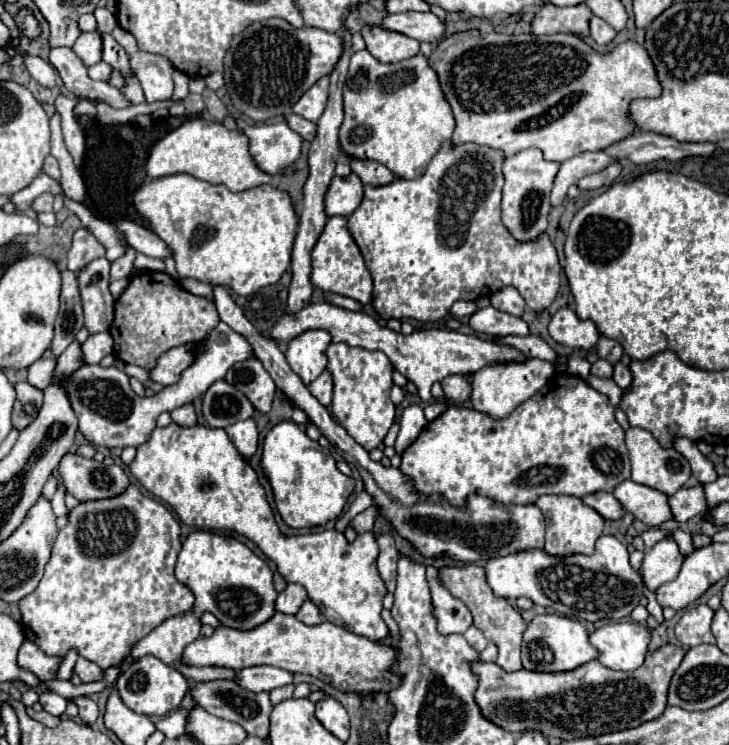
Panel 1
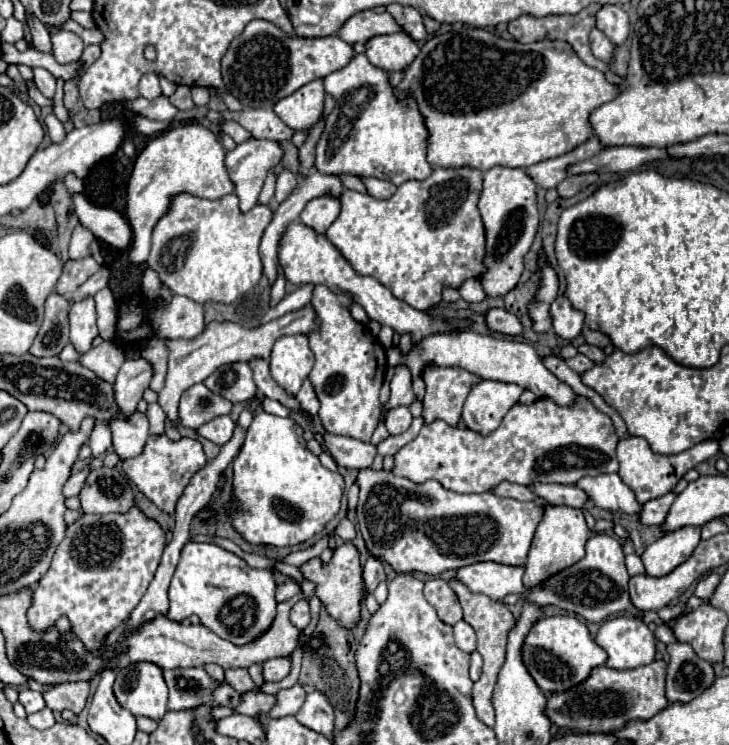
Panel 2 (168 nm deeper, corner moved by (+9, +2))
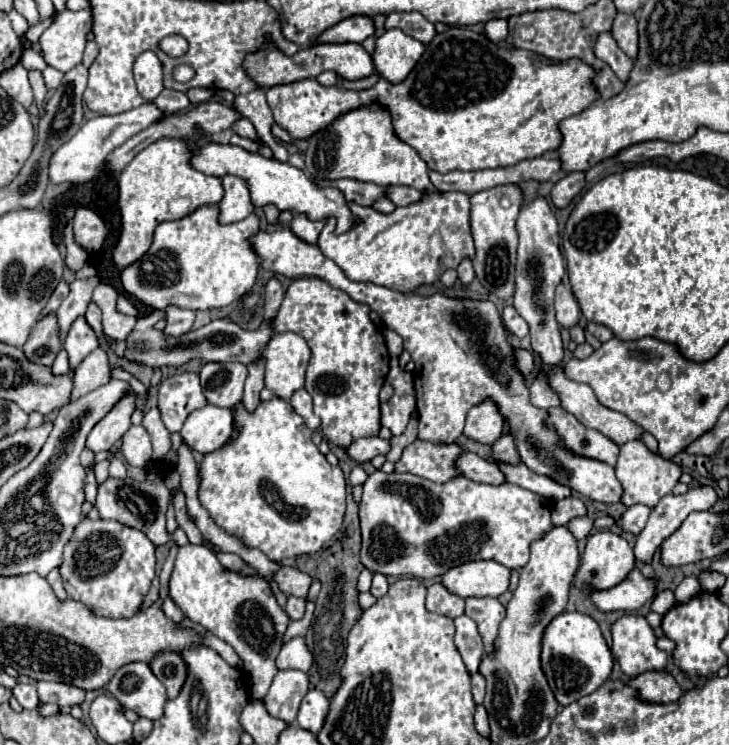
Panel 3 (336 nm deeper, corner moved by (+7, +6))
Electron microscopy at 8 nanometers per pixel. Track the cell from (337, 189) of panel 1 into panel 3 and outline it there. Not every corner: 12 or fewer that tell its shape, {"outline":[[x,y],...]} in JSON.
{"outline":[[294,216],[290,230],[304,242],[316,244],[326,220],[312,222]]}

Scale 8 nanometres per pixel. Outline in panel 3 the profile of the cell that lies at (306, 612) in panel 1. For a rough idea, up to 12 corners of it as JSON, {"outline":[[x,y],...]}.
{"outline":[[290,596],[286,600],[286,614],[292,620],[304,616],[306,600]]}

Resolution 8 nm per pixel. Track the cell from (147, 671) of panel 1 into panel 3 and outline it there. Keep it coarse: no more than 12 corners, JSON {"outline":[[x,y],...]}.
{"outline":[[148,664],[122,666],[106,688],[122,708],[158,720],[166,688]]}

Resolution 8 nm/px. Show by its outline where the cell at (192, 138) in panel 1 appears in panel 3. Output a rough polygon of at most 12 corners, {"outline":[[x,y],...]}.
{"outline":[[162,138],[118,178],[114,264],[140,260],[154,228],[218,204],[222,180]]}

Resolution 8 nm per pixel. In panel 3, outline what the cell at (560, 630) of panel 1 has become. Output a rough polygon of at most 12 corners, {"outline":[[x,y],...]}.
{"outline":[[562,612],[542,670],[562,706],[608,680],[612,652],[590,616]]}

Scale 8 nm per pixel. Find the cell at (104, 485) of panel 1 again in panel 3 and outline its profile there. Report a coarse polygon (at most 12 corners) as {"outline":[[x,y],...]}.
{"outline":[[158,462],[144,482],[108,478],[94,506],[100,518],[142,530],[154,546],[189,543],[166,532],[166,488]]}

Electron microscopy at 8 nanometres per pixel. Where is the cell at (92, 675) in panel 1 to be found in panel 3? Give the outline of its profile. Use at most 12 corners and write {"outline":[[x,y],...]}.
{"outline":[[38,682],[42,704],[76,706],[84,690],[62,682]]}

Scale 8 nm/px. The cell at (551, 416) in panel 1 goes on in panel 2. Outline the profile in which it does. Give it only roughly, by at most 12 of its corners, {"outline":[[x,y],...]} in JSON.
{"outline":[[586,396],[514,404],[490,434],[426,424],[394,474],[454,492],[618,472]]}

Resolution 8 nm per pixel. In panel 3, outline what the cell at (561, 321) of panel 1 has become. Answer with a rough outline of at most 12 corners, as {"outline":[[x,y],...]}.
{"outline":[[556,288],[556,318],[564,328],[578,322],[580,306],[572,290]]}

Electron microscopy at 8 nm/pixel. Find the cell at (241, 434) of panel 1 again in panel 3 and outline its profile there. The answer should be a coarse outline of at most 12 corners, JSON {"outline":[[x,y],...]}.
{"outline":[[202,406],[180,436],[190,450],[214,452],[232,434],[232,410]]}

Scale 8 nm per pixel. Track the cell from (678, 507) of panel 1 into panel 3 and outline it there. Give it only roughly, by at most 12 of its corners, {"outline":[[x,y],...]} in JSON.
{"outline":[[630,506],[618,520],[622,532],[638,536],[650,508]]}

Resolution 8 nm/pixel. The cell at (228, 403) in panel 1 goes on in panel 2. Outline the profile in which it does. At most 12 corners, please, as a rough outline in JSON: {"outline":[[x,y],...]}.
{"outline":[[204,384],[188,388],[180,400],[180,420],[200,428],[230,414],[232,402]]}

